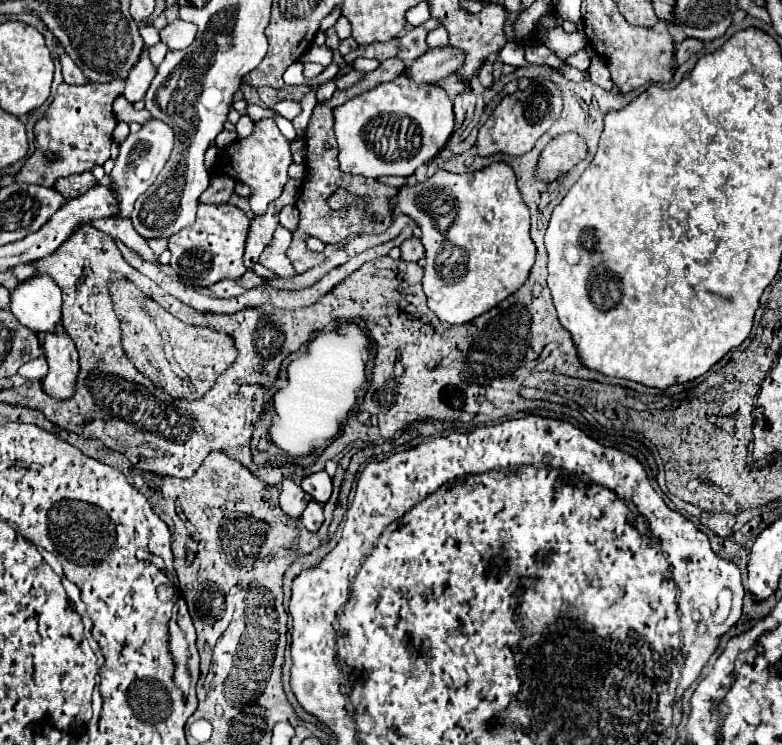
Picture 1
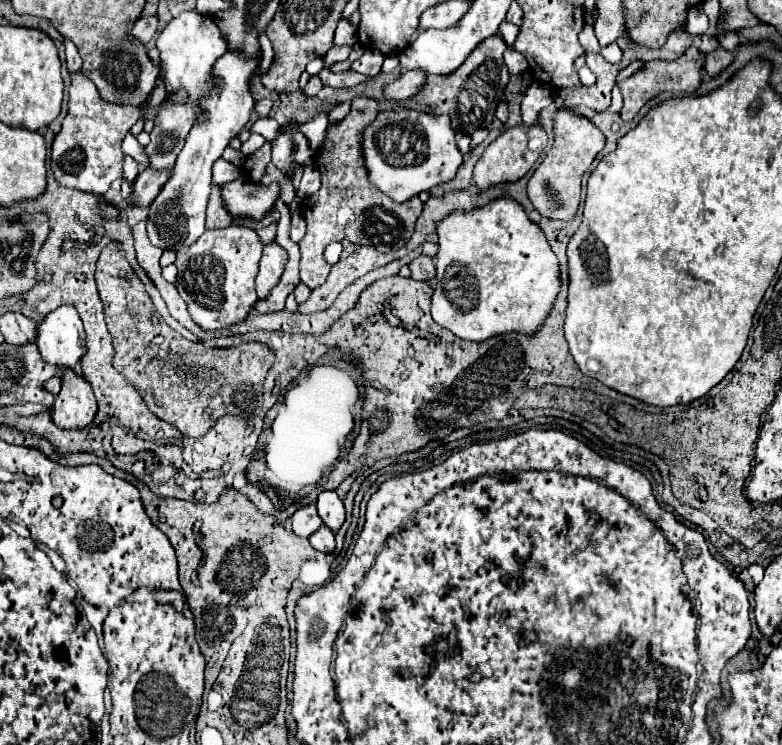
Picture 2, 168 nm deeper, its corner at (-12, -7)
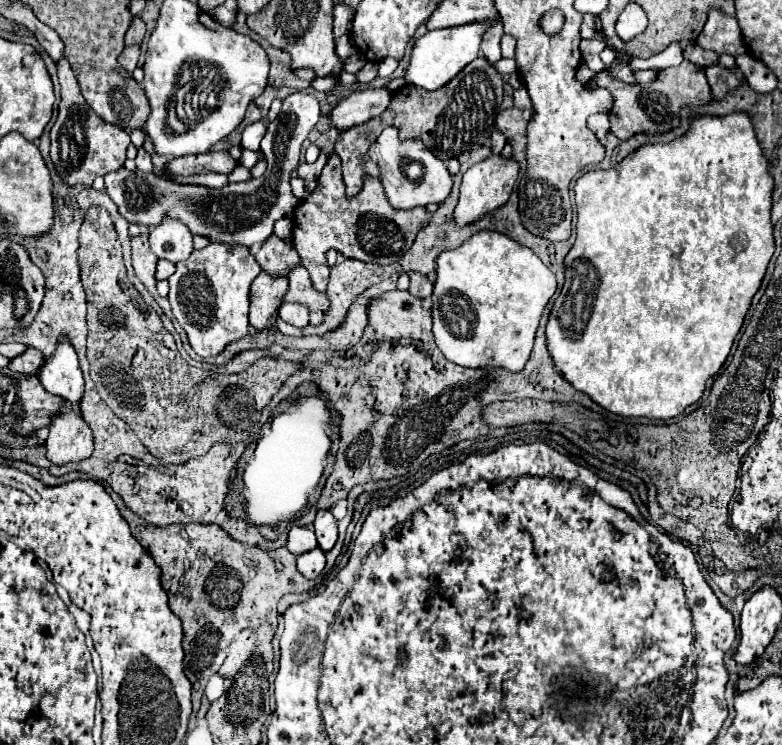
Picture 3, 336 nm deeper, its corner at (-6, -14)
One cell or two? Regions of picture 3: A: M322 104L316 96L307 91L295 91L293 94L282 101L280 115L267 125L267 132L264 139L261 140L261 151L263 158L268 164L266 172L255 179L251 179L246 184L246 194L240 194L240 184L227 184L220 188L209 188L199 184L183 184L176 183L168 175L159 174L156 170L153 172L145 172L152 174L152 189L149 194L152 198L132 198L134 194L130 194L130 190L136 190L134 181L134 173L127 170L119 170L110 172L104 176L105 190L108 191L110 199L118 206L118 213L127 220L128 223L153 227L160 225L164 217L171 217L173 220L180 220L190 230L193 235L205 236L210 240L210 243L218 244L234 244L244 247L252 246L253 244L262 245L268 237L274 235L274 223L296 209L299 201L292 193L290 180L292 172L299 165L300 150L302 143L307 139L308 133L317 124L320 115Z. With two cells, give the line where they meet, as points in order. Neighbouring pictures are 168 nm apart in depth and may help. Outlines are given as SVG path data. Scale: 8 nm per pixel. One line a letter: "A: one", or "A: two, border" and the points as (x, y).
A: one

